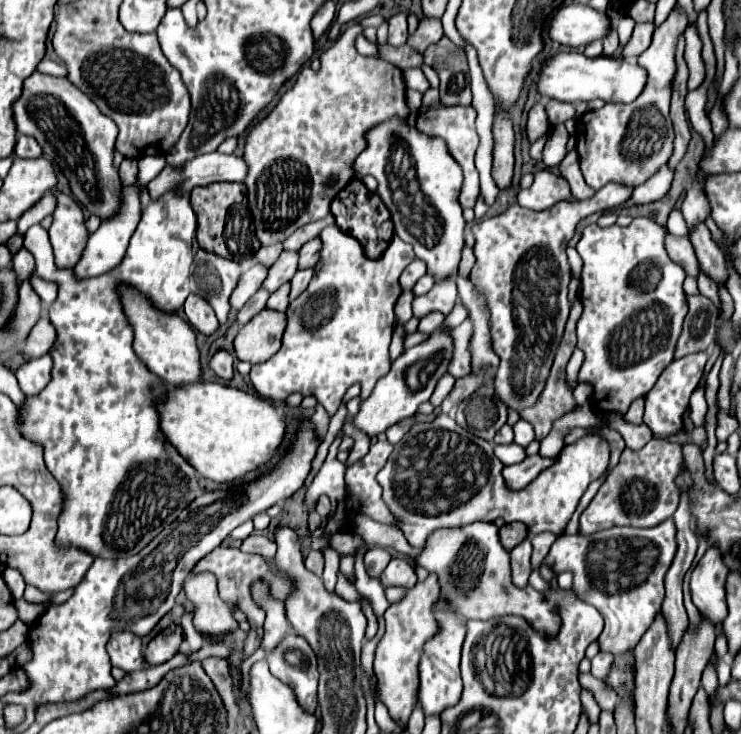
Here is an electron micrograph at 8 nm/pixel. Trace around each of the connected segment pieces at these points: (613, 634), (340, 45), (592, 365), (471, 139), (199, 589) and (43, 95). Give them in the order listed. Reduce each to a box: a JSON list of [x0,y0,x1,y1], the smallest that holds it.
[[546,520,676,654],[244,24,410,244],[576,218,686,416],[416,106,478,206],[184,572,238,642],[12,70,122,220]]

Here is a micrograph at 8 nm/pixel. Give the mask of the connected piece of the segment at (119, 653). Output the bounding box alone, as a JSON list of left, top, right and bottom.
[106,630,146,672]

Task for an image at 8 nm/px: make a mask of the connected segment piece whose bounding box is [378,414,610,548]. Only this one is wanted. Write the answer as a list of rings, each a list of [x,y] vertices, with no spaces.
[[[440,414],[432,422],[414,422],[412,424],[412,428],[406,432],[406,436],[394,446],[394,452],[390,454],[386,466],[378,472],[378,484],[384,490],[384,494],[382,494],[384,504],[388,506],[390,514],[396,518],[400,530],[404,532],[406,540],[410,542],[410,546],[422,548],[426,544],[428,536],[438,528],[466,526],[476,520],[494,522],[496,518],[504,518],[506,522],[522,522],[534,534],[554,532],[560,536],[564,526],[568,524],[570,516],[574,514],[584,490],[588,488],[590,482],[594,482],[606,474],[608,464],[610,464],[610,444],[598,432],[588,432],[574,444],[564,446],[562,452],[558,454],[556,462],[550,468],[542,470],[532,484],[528,484],[520,492],[510,492],[504,486],[504,478],[500,474],[504,466],[494,456],[492,444],[470,434],[468,430],[462,430],[462,426],[458,426],[454,422],[454,418],[450,418],[448,414]]]

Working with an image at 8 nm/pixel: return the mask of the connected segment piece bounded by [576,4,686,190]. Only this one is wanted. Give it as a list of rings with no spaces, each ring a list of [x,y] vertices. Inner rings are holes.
[[[676,4],[668,18],[656,26],[652,44],[638,56],[638,64],[648,70],[648,84],[642,96],[626,106],[606,104],[604,108],[590,110],[580,118],[580,126],[576,126],[576,150],[580,156],[580,170],[590,188],[600,190],[610,182],[636,188],[670,160],[674,150],[670,98],[676,76],[676,44],[684,26],[686,10],[680,4]]]

